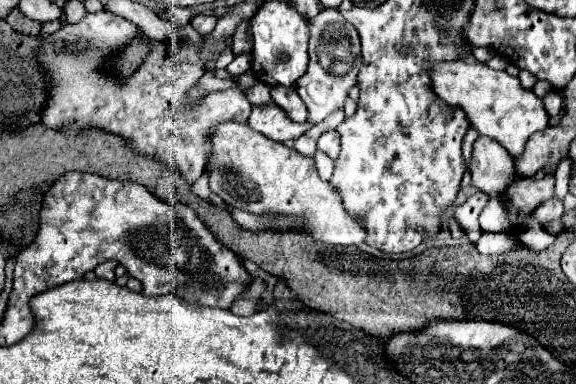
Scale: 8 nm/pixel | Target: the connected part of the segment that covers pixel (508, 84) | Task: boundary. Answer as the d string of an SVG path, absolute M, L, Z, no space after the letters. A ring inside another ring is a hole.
M443 62L435 66L431 80L435 94L441 100L451 106L461 106L471 126L475 126L479 134L499 140L499 144L505 146L511 156L519 156L525 148L525 142L535 132L549 128L549 114L543 106L543 100L535 96L533 90L525 90L519 78L513 78L507 72L467 62Z

